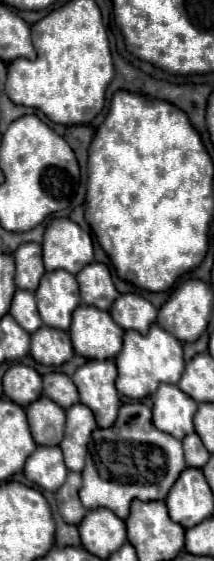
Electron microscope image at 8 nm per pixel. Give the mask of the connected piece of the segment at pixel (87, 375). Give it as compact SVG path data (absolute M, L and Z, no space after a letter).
M89 360L73 374L79 398L95 414L99 428L113 426L119 410L119 392L115 388L115 360Z

